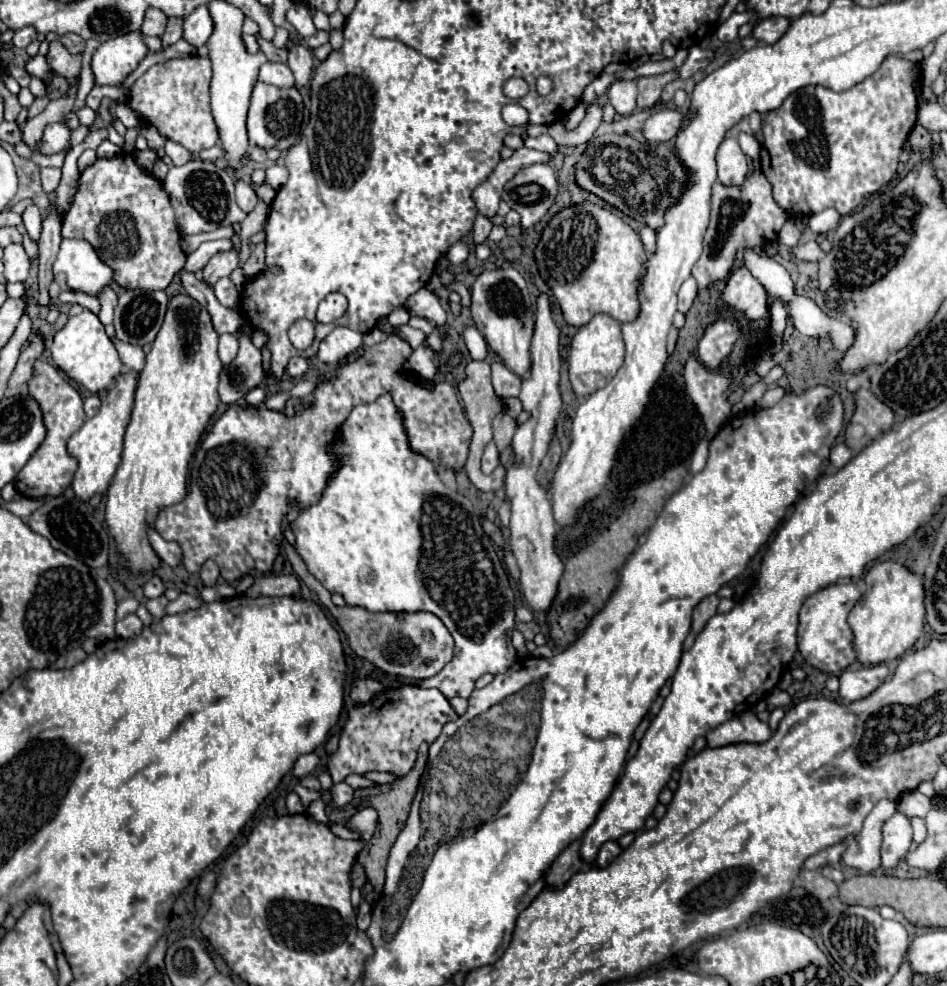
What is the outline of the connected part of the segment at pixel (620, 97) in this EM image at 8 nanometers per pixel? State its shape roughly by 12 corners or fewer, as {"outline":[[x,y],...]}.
{"outline":[[616,80],[608,100],[618,114],[636,110],[636,82]]}

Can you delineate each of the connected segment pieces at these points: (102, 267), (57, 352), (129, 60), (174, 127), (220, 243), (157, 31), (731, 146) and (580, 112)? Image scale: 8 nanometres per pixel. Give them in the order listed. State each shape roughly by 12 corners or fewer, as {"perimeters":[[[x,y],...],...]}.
{"perimeters":[[[62,240],[52,270],[62,290],[98,296],[112,270],[86,240]],[[90,310],[54,334],[56,366],[92,394],[122,360]],[[140,32],[94,52],[96,86],[118,86],[148,54]],[[208,58],[154,64],[126,106],[196,154],[218,142]],[[230,238],[204,242],[184,268],[202,270],[214,254],[232,248]],[[148,8],[142,34],[162,36],[166,16],[158,8]],[[736,138],[718,148],[718,182],[740,186],[748,162]],[[580,102],[566,120],[566,130],[580,124],[586,114],[586,102]]]}

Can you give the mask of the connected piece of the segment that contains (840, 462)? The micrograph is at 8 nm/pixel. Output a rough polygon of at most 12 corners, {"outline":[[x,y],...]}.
{"outline":[[836,444],[830,452],[834,468],[842,468],[852,458],[846,444]]}

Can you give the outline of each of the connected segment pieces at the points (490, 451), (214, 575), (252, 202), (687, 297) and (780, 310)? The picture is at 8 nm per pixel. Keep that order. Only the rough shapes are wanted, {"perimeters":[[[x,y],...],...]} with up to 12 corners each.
{"perimeters":[[[486,444],[482,472],[490,474],[498,466],[496,444]],[[214,560],[202,566],[200,576],[206,586],[214,586],[220,578]],[[236,182],[236,202],[244,212],[258,204],[254,190]],[[688,278],[678,292],[678,310],[688,312],[698,286]],[[780,302],[770,306],[770,332],[782,336],[788,314]]]}

